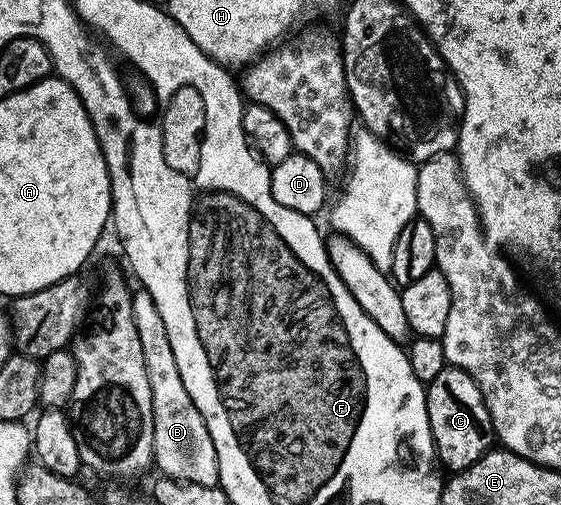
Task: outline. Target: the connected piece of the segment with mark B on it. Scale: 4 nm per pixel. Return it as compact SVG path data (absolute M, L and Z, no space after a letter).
M143 289L132 291L132 308L134 326L138 329L138 341L142 341L142 357L146 360L146 377L150 377L150 401L154 409L152 458L155 470L161 476L177 479L180 483L217 486L220 482L220 474L214 441L210 441L210 429L206 429L206 421L202 413L198 413L198 405L190 401L190 393L186 393L186 385L182 385L182 373L178 373L178 361L174 361L174 349L170 349L170 337L166 334L162 313L158 313L158 305L154 305L154 297L150 297L150 293Z

